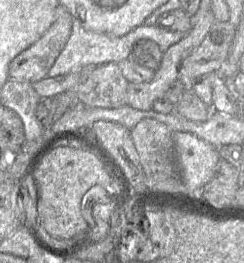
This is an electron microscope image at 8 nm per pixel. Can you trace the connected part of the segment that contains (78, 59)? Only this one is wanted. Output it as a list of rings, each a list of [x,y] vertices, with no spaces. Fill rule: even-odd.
[[[72,18],[72,29],[69,39],[48,71],[47,77],[57,77],[82,69],[86,66],[98,66],[107,63],[119,63],[130,58],[134,45],[140,40],[153,40],[164,53],[179,42],[188,32],[174,32],[159,26],[137,26],[122,37],[87,30],[80,20]]]

